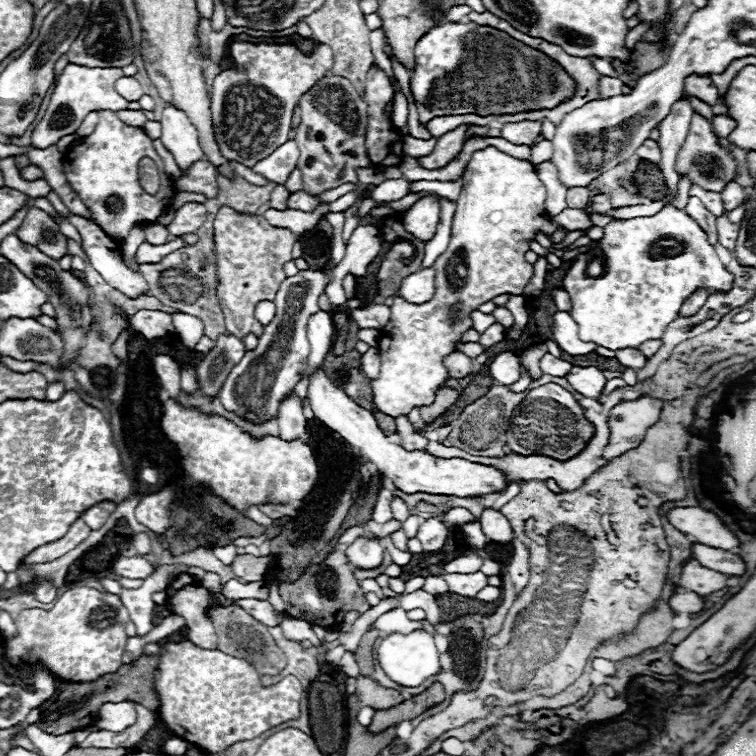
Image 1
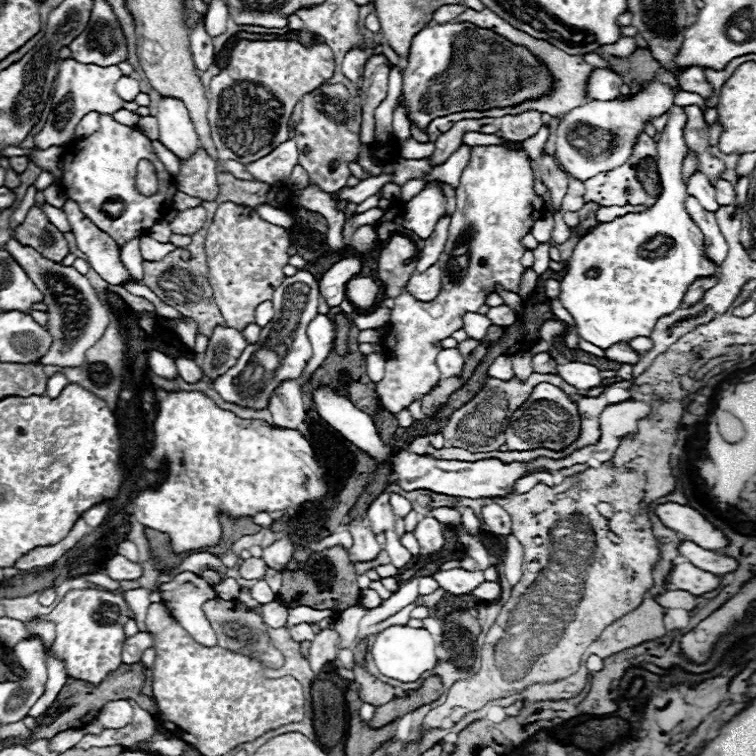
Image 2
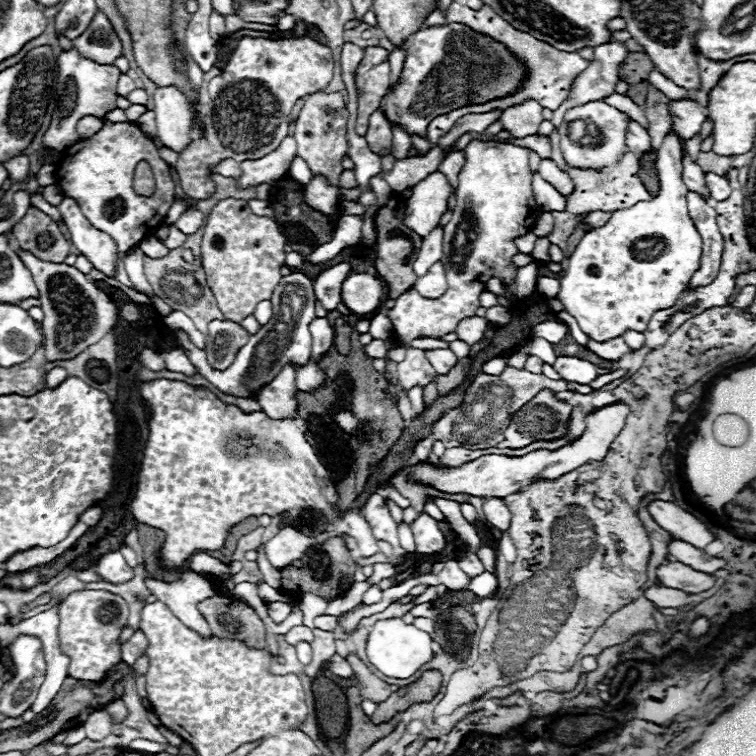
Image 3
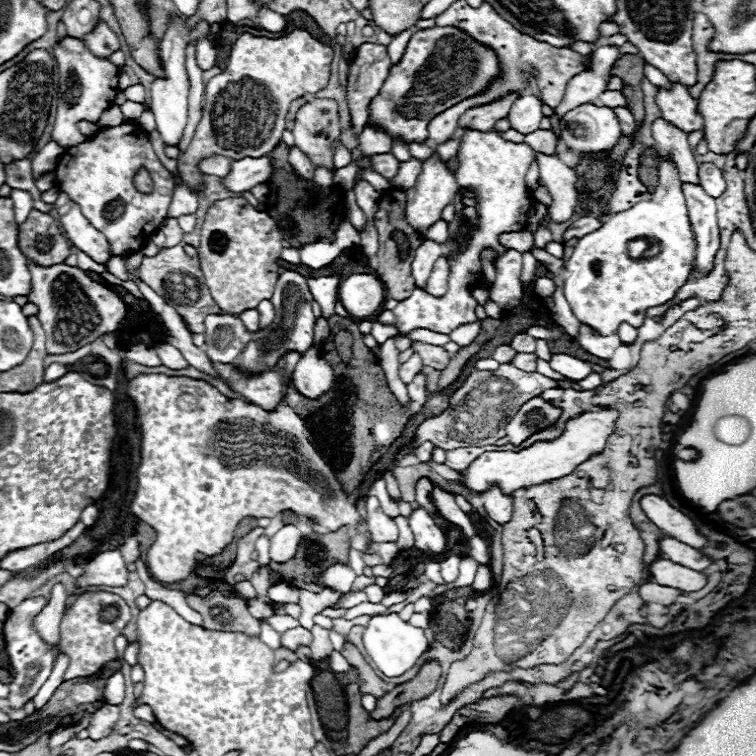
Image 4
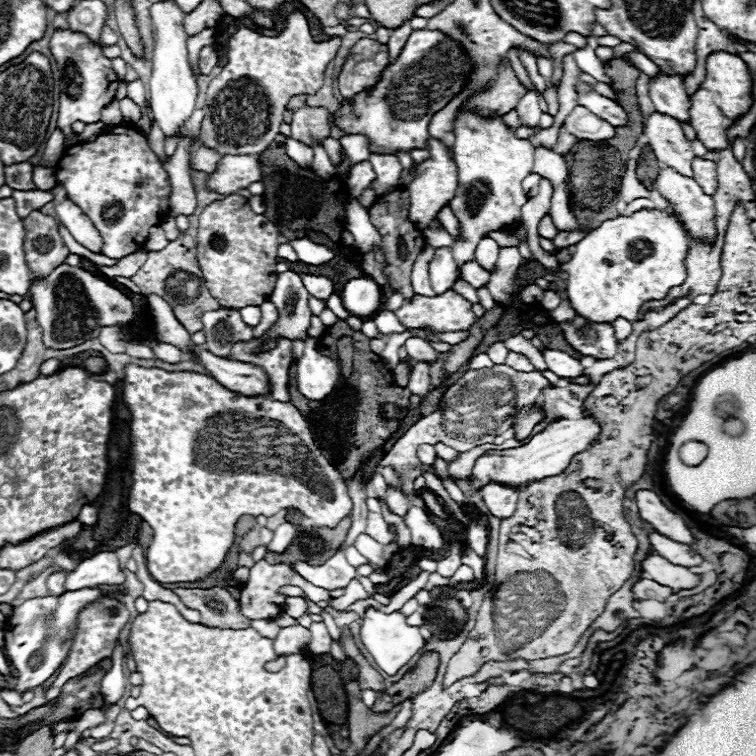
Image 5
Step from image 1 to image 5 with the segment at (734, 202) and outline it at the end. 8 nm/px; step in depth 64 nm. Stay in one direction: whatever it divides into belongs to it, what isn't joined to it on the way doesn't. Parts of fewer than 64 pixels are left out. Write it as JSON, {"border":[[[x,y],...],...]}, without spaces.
{"border":[[[694,158],[692,162],[694,168],[694,180],[702,186],[702,190],[706,194],[714,194],[718,190],[718,182],[716,182],[716,164],[712,160],[702,160],[702,158]]]}

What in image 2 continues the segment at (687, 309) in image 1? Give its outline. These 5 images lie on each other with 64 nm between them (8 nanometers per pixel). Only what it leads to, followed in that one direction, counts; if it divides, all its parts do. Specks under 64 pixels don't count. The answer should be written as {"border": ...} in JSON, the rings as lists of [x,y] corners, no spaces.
{"border":[[[700,278],[700,280],[696,280],[696,282],[688,288],[688,292],[686,292],[686,296],[684,296],[684,306],[694,306],[696,302],[700,302],[702,296],[704,296],[704,292],[710,290],[714,284],[716,284],[714,278]]]}

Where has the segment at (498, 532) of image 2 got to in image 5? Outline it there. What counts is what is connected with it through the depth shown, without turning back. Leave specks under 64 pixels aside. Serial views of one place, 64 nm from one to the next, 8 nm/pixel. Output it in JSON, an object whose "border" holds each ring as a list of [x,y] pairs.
{"border":[[[490,482],[482,490],[482,500],[488,506],[490,514],[496,518],[510,518],[516,510],[516,500],[518,500],[518,490],[516,488],[506,488],[502,484]]]}

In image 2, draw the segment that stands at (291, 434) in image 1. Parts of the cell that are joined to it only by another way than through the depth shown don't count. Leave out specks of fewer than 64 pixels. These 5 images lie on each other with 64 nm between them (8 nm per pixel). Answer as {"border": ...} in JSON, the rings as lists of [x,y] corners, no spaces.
{"border":[[[286,380],[272,396],[270,408],[274,416],[274,422],[280,428],[300,428],[300,424],[306,420],[304,406],[302,406],[302,390],[298,386],[298,380]]]}

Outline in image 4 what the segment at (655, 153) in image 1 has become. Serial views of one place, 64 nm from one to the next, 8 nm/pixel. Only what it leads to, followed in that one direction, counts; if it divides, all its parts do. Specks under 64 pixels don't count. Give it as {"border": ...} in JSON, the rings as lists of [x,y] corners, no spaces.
{"border":[[[614,108],[614,112],[620,116],[620,128],[622,128],[622,132],[628,138],[634,138],[634,132],[636,132],[636,120],[634,120],[634,116],[628,110],[624,110],[624,108]]]}

